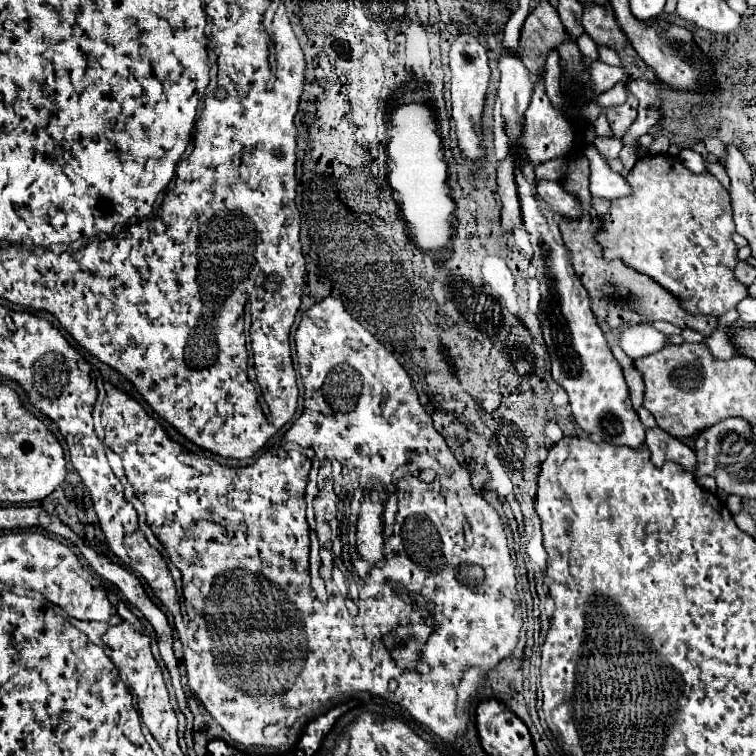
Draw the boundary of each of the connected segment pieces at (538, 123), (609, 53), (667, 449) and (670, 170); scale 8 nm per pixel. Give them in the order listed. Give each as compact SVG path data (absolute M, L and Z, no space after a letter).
M540 76L534 82L534 94L532 94L532 102L530 108L526 110L526 126L524 126L524 134L520 138L520 150L528 156L528 160L538 166L542 162L554 160L554 158L564 158L566 154L574 152L576 148L576 138L574 138L574 128L570 126L570 120L566 118L564 112L558 112L544 90L544 76Z
M598 46L598 52L600 52L600 60L602 60L604 64L620 66L620 58L618 58L618 54L616 54L614 50L610 50L610 48L606 48L606 46Z
M660 428L646 430L646 446L652 454L654 466L662 466L664 462L676 462L680 464L686 472L694 472L696 466L696 454L690 446L686 446L682 440L666 434Z
M646 154L640 156L626 176L632 192L624 198L616 198L610 204L610 214L604 216L602 226L596 234L606 260L620 260L626 266L654 278L662 288L670 290L680 306L690 314L722 316L734 308L744 296L746 286L734 280L734 266L738 262L738 250L732 242L734 220L730 214L730 194L710 172L694 174L680 158L670 154Z

